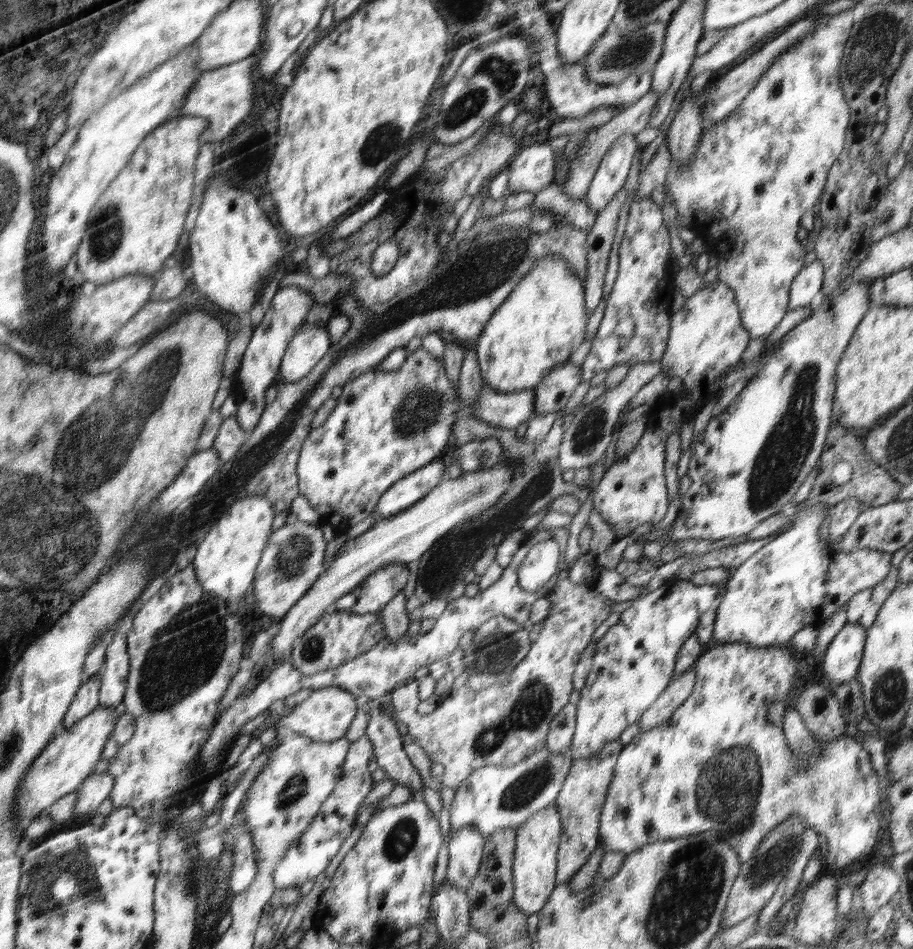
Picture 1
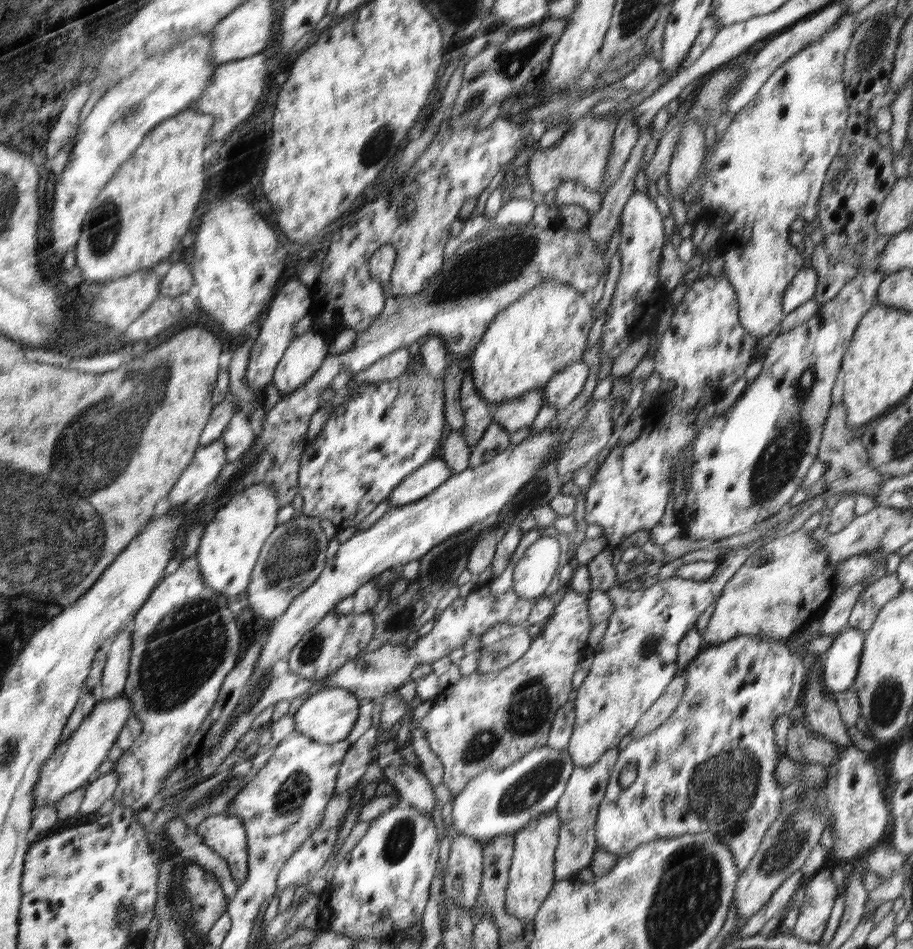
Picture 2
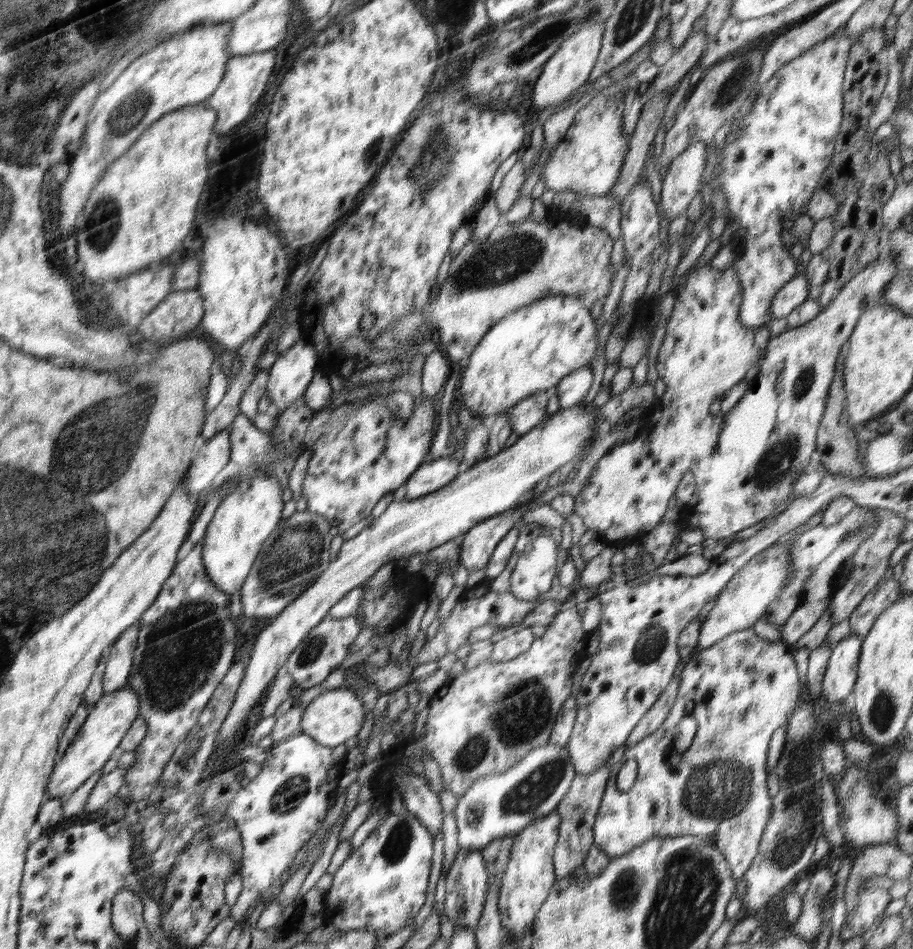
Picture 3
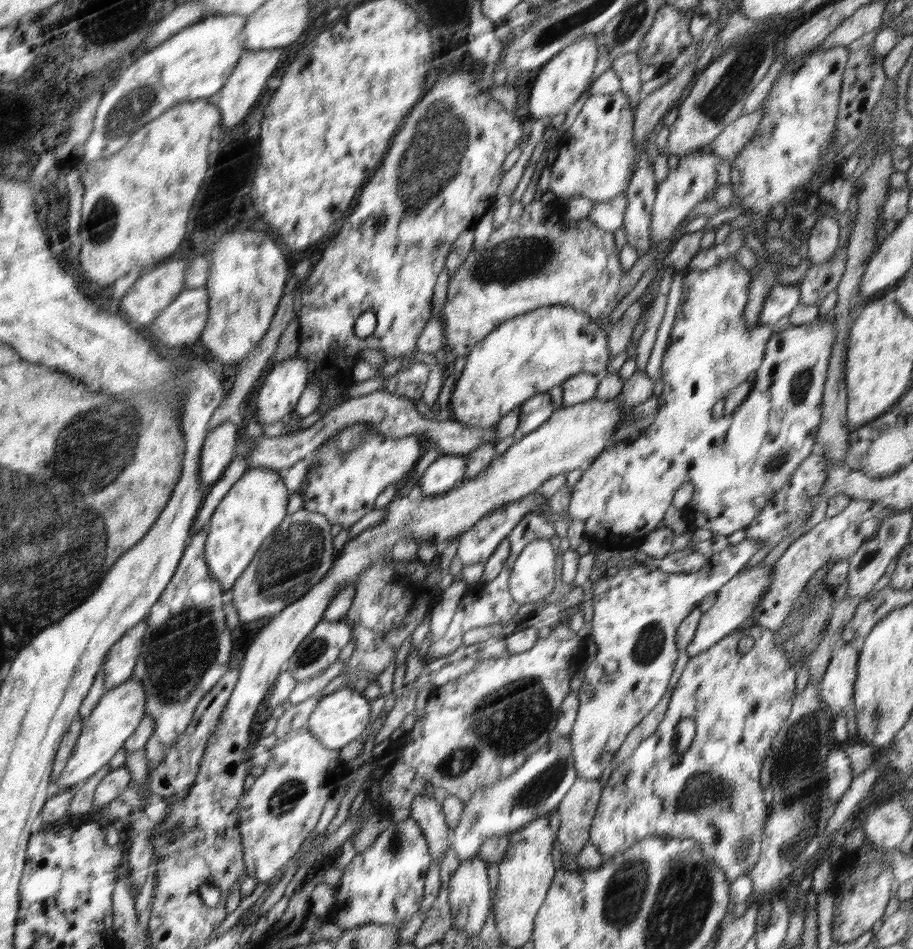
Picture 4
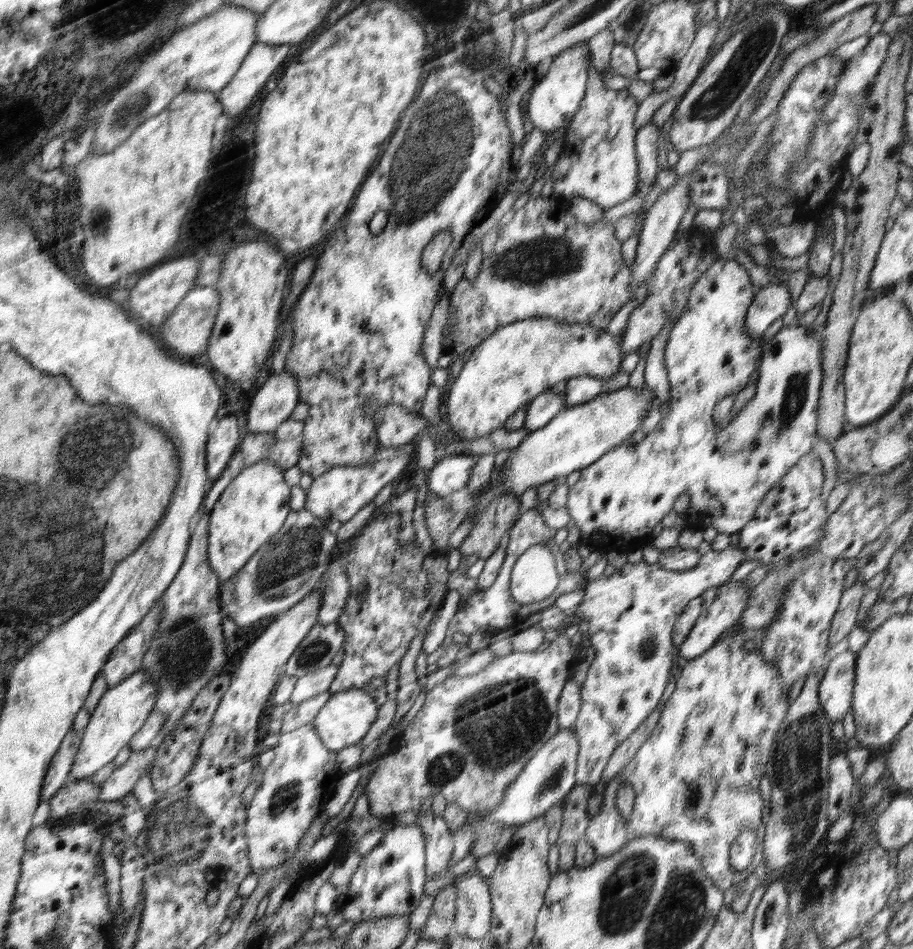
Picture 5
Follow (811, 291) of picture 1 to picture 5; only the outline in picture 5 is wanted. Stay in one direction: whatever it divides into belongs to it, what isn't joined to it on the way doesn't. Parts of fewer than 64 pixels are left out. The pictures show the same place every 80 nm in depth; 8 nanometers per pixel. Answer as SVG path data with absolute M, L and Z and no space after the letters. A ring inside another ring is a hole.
M764 285L748 307L744 319L745 332L752 338L763 335L768 326L786 314L790 304L790 292L786 285Z

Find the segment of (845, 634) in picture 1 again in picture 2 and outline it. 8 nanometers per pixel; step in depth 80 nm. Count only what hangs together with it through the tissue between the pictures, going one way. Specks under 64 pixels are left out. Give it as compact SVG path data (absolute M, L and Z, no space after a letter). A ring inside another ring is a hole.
M846 628L833 641L826 652L822 671L826 691L837 695L853 686L861 665L864 641L865 633L854 628Z

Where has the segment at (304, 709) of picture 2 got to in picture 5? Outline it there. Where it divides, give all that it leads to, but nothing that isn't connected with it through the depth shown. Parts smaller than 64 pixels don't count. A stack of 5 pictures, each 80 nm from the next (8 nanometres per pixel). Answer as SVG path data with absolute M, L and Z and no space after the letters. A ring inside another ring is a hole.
M350 689L335 693L330 696L322 711L313 720L316 732L323 739L323 743L328 749L337 753L350 746L360 744L364 735L370 730L372 723L376 720L379 705L370 694L366 694L364 689Z

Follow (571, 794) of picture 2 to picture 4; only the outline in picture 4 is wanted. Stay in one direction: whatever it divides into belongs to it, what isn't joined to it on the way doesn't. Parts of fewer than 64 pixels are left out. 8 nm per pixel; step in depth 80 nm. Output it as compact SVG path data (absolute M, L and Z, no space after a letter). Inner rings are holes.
M577 778L557 806L561 822L557 840L566 854L578 856L584 843L589 842L590 827L602 791L599 778Z

